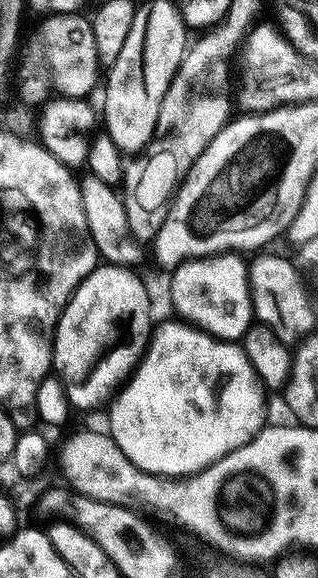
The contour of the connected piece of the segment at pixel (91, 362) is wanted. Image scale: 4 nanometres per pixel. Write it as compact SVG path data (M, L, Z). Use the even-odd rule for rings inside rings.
M96 267L73 292L55 326L53 371L63 382L72 408L87 411L106 404L127 382L147 350L153 334L151 299L135 273L129 267Z

